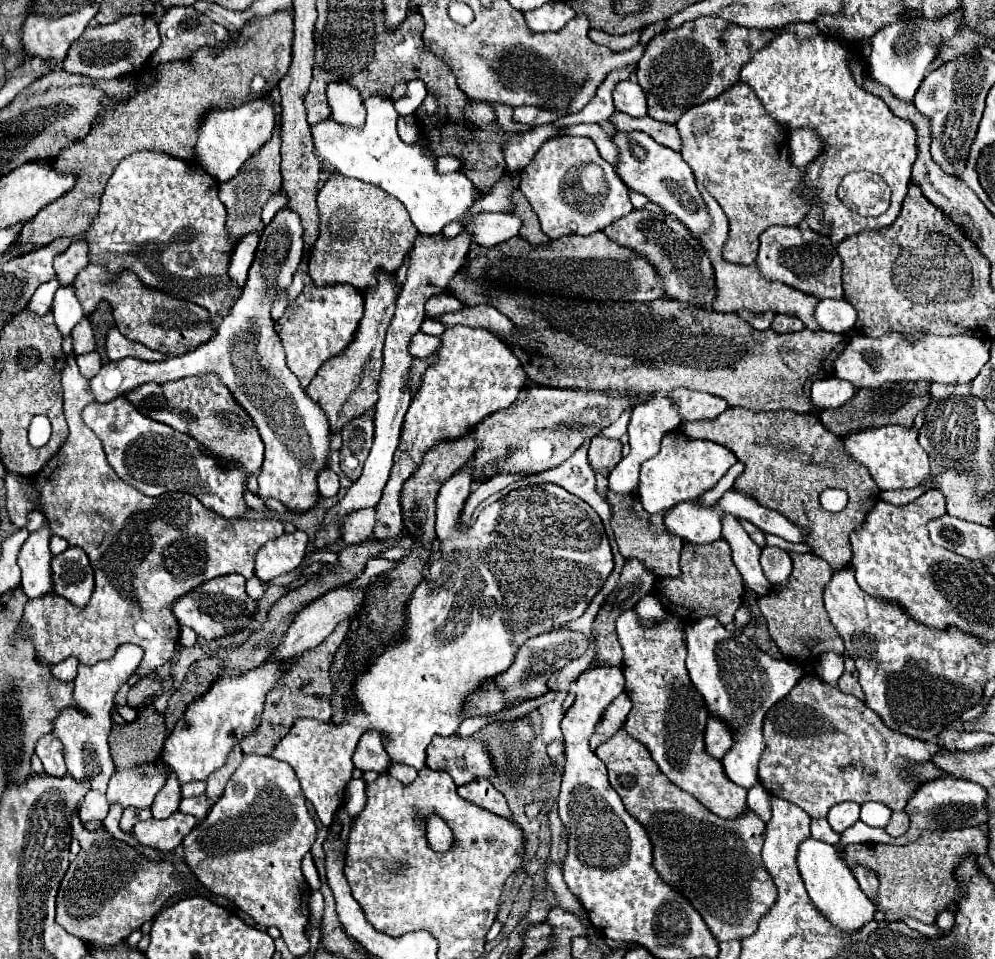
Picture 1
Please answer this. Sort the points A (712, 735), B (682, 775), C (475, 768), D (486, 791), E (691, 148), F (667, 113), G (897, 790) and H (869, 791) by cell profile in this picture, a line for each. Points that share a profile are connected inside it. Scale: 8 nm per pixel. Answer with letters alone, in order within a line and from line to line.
A
B
C
D
E
F
G H

